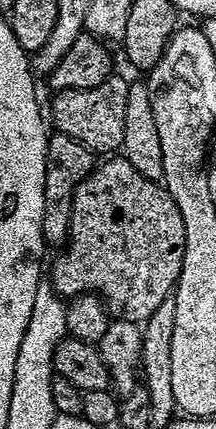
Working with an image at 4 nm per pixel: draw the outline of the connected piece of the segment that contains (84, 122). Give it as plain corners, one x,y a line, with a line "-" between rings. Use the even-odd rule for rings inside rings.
118,74
108,76
101,86
55,92
51,100
51,120
55,132
84,144
96,154
111,154
122,149
125,134
125,104
129,102
129,84

